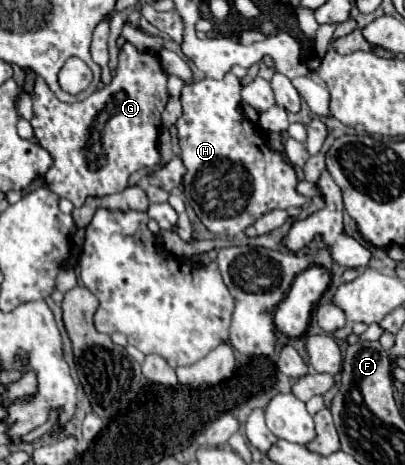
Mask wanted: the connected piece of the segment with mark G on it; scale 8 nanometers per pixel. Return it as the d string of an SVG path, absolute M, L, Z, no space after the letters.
M126 43L118 57L118 67L110 85L92 93L80 103L62 103L48 89L44 79L36 79L34 85L34 137L36 141L52 155L54 163L46 173L46 185L58 195L66 197L80 207L88 195L108 195L126 189L128 179L134 171L144 167L154 167L160 161L158 153L158 127L160 115L168 103L166 73L160 67L160 61L154 53L138 53L130 43Z

